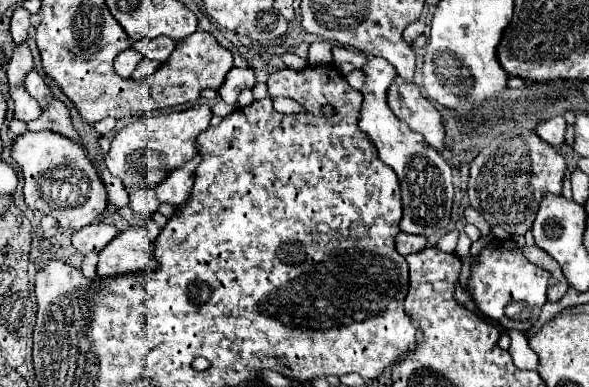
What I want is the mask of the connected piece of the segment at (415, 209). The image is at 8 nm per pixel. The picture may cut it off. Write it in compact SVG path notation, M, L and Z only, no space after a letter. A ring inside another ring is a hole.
M369 58L369 62L361 68L361 72L365 74L365 82L361 88L363 104L359 112L359 130L363 130L363 134L367 134L371 144L375 144L379 160L391 166L399 178L401 198L403 198L403 218L399 222L399 228L407 234L429 236L433 234L433 230L443 226L443 222L449 220L451 214L451 202L453 202L451 168L435 148L427 146L421 134L411 132L407 124L401 124L401 120L387 106L385 94L393 78L397 76L395 68L383 58Z

